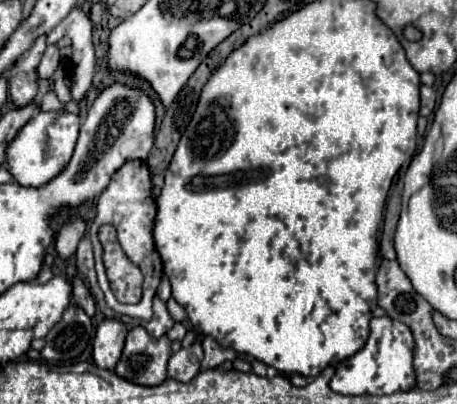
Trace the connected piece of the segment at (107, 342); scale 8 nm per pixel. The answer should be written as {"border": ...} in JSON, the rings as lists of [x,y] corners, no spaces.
{"border":[[[105,319],[99,323],[95,339],[93,339],[93,361],[101,369],[115,369],[123,343],[125,343],[127,327],[117,319]]]}

